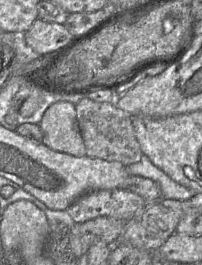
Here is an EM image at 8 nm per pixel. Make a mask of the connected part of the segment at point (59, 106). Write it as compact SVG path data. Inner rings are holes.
M67 101L52 104L39 125L43 132L42 143L50 149L74 157L86 155L74 104Z

